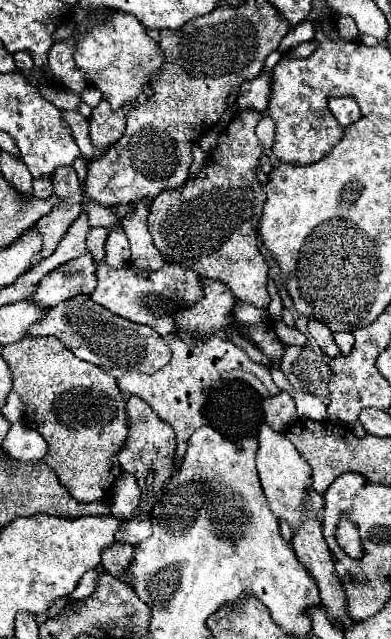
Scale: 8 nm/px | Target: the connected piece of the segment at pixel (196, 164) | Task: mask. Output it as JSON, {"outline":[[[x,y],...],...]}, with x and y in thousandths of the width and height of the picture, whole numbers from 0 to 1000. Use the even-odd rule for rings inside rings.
{"outline":[[[509,225],[494,228],[494,257],[488,257],[488,275],[499,275],[519,257],[519,250],[529,247],[529,241],[519,238],[519,232]]]}

